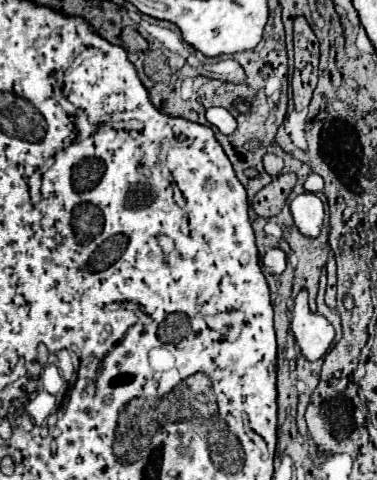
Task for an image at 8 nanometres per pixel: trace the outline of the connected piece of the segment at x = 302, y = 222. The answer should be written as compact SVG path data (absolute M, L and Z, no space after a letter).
M300 194L292 200L290 204L290 210L292 210L292 216L294 216L294 222L296 226L300 228L302 234L306 236L318 236L320 232L320 226L322 226L322 216L324 216L324 208L322 208L322 202L316 194Z

